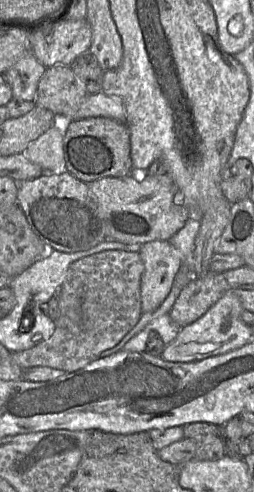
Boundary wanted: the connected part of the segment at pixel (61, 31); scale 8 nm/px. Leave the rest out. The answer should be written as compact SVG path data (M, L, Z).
M67 19L54 25L50 29L43 29L29 35L29 48L46 68L55 65L70 66L82 54L89 52L92 31L86 19Z

